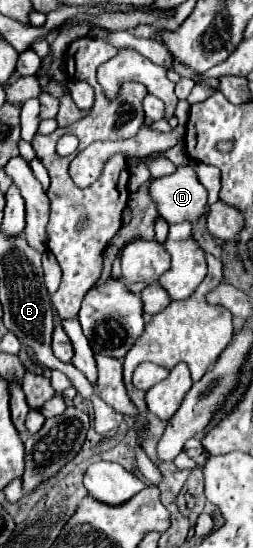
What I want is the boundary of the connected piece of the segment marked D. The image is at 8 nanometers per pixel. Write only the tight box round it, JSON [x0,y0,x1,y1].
[148,166,206,224]

